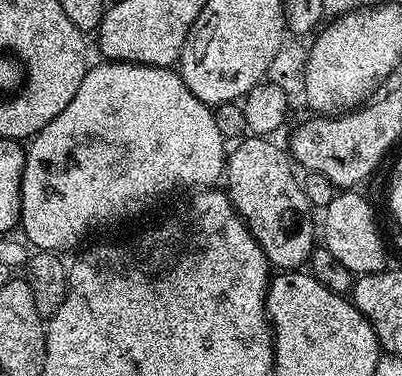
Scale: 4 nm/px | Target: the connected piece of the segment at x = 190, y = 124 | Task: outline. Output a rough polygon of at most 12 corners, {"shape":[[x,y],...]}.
{"shape":[[99,63],[31,137],[19,227],[87,232],[224,175],[179,71]]}

